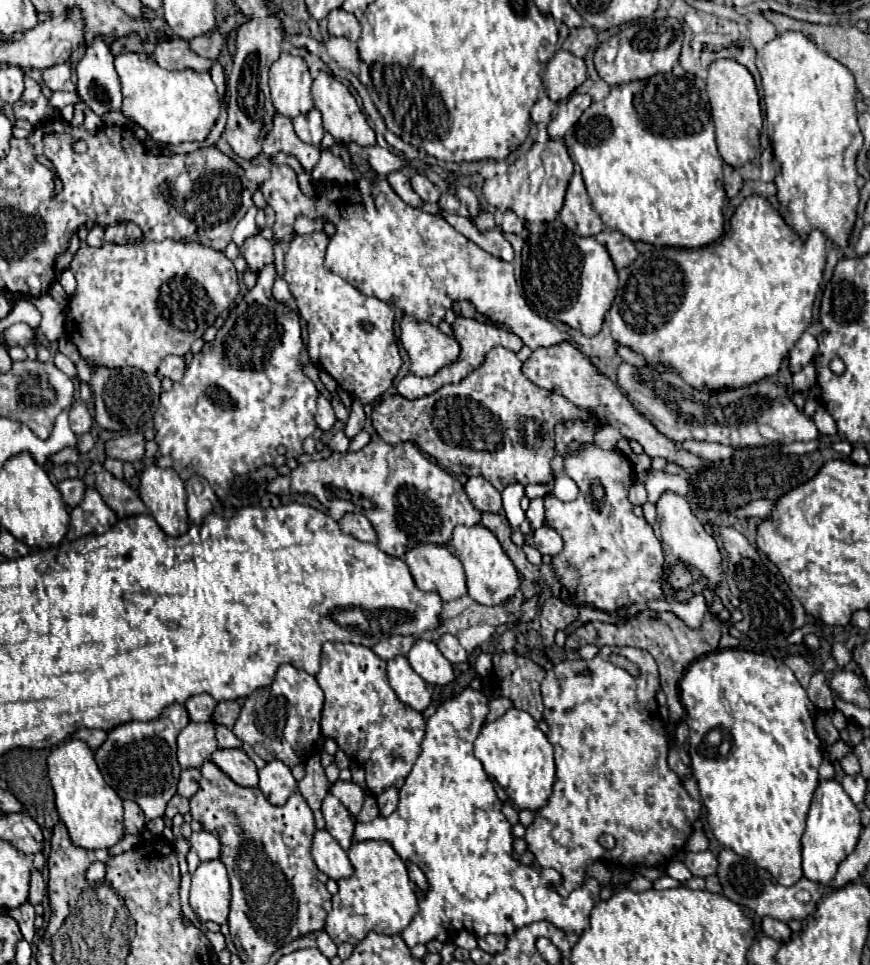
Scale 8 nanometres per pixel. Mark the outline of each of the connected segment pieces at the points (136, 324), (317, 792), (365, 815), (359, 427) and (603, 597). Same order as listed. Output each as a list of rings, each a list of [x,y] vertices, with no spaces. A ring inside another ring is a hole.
[[[138,239],[134,243],[104,243],[102,247],[82,245],[70,269],[76,275],[76,293],[66,307],[66,337],[90,367],[136,367],[144,373],[156,373],[166,355],[184,357],[194,339],[214,325],[214,319],[228,309],[238,295],[238,273],[232,261],[216,249],[200,243],[180,243],[164,239],[160,243]]]
[[[314,753],[308,761],[306,761],[306,777],[298,783],[298,789],[302,793],[302,797],[306,799],[306,803],[310,805],[312,811],[320,809],[324,795],[328,793],[328,781],[320,763],[320,753]]]
[[[368,795],[366,801],[364,801],[362,811],[360,811],[358,817],[356,817],[356,821],[372,821],[372,819],[376,819],[378,815],[380,815],[380,811],[378,811],[376,797],[374,797],[374,795]]]
[[[354,399],[352,407],[350,407],[349,419],[344,428],[346,437],[352,439],[354,435],[358,435],[364,428],[365,419],[364,405],[358,399]]]
[[[562,423],[556,425],[556,453],[566,457],[566,473],[576,481],[580,487],[578,499],[564,503],[558,501],[552,493],[544,497],[546,503],[546,523],[558,531],[558,535],[564,539],[564,551],[552,558],[551,566],[558,581],[582,603],[602,609],[606,613],[614,613],[620,609],[628,609],[632,603],[648,603],[656,599],[664,599],[664,577],[666,577],[666,565],[664,565],[664,553],[662,543],[654,535],[652,527],[644,517],[636,517],[632,511],[632,503],[628,501],[628,489],[634,483],[634,469],[630,461],[620,455],[618,451],[604,451],[594,445],[596,427],[592,423]],[[570,441],[582,441],[584,449],[578,457],[568,455]]]

